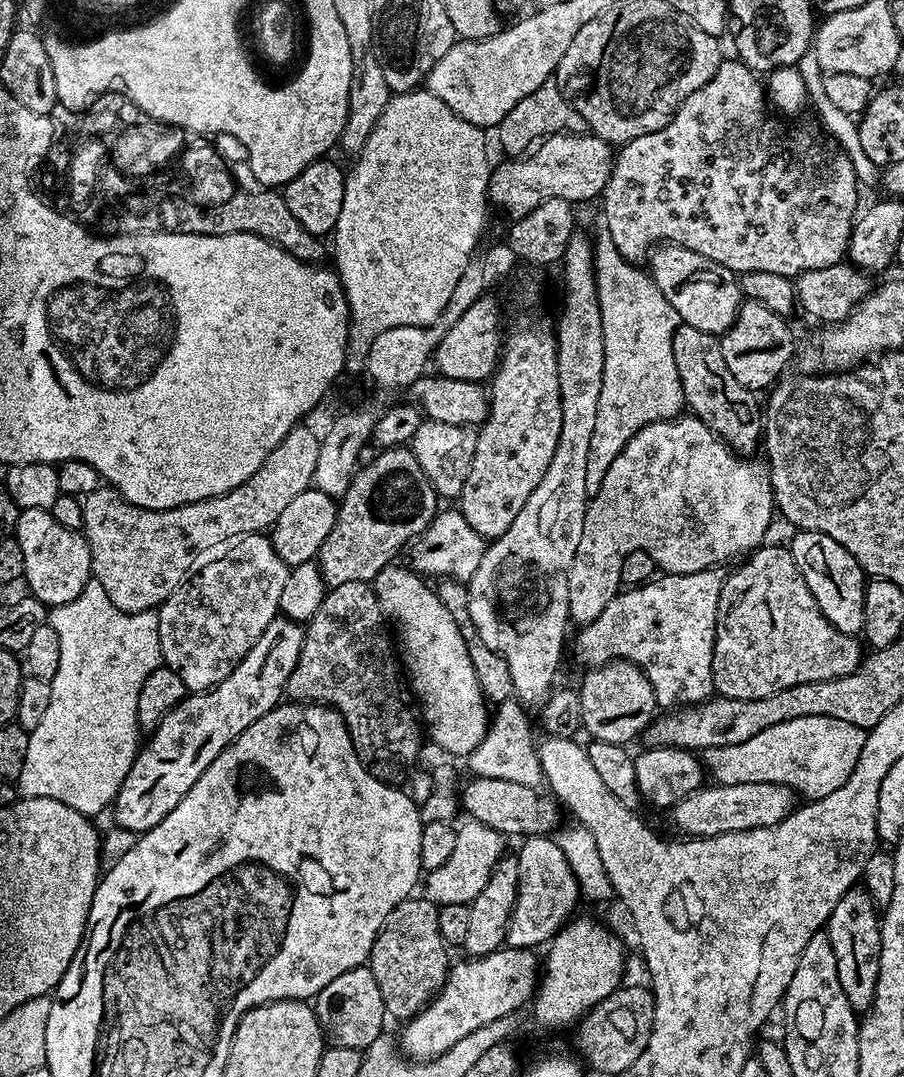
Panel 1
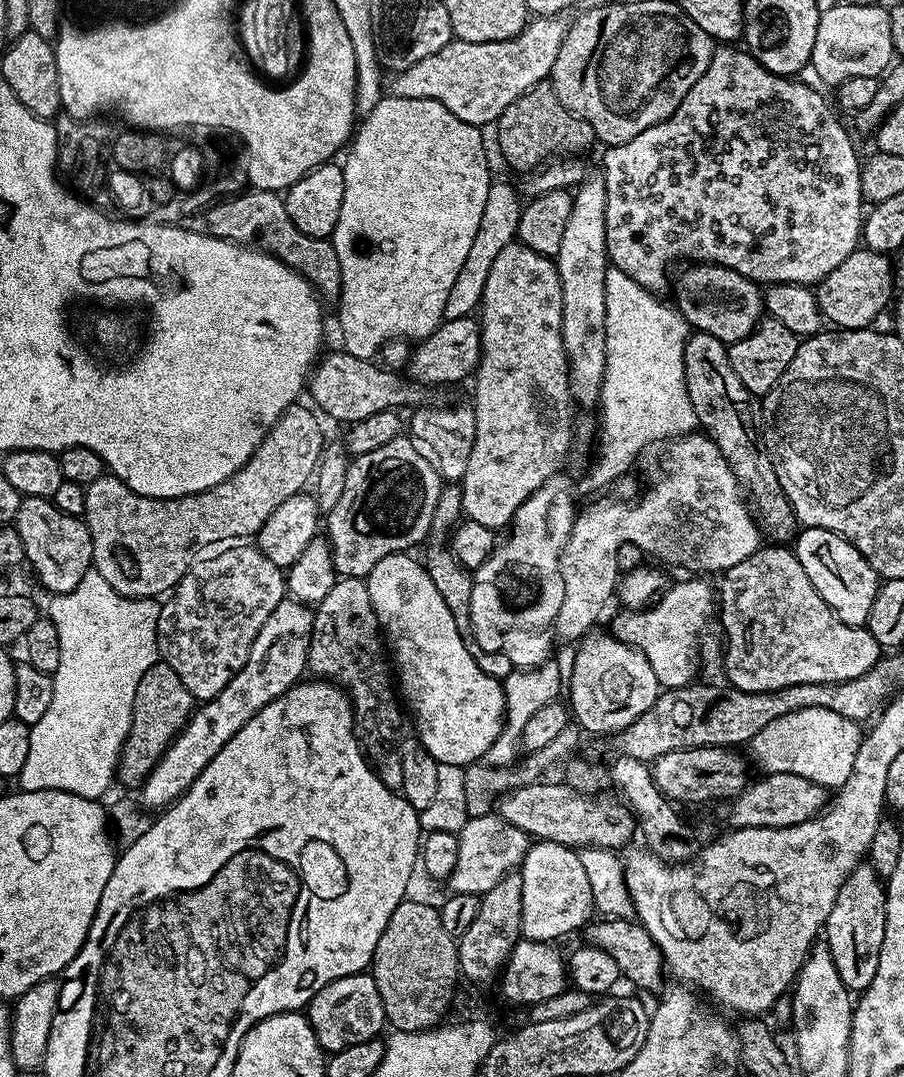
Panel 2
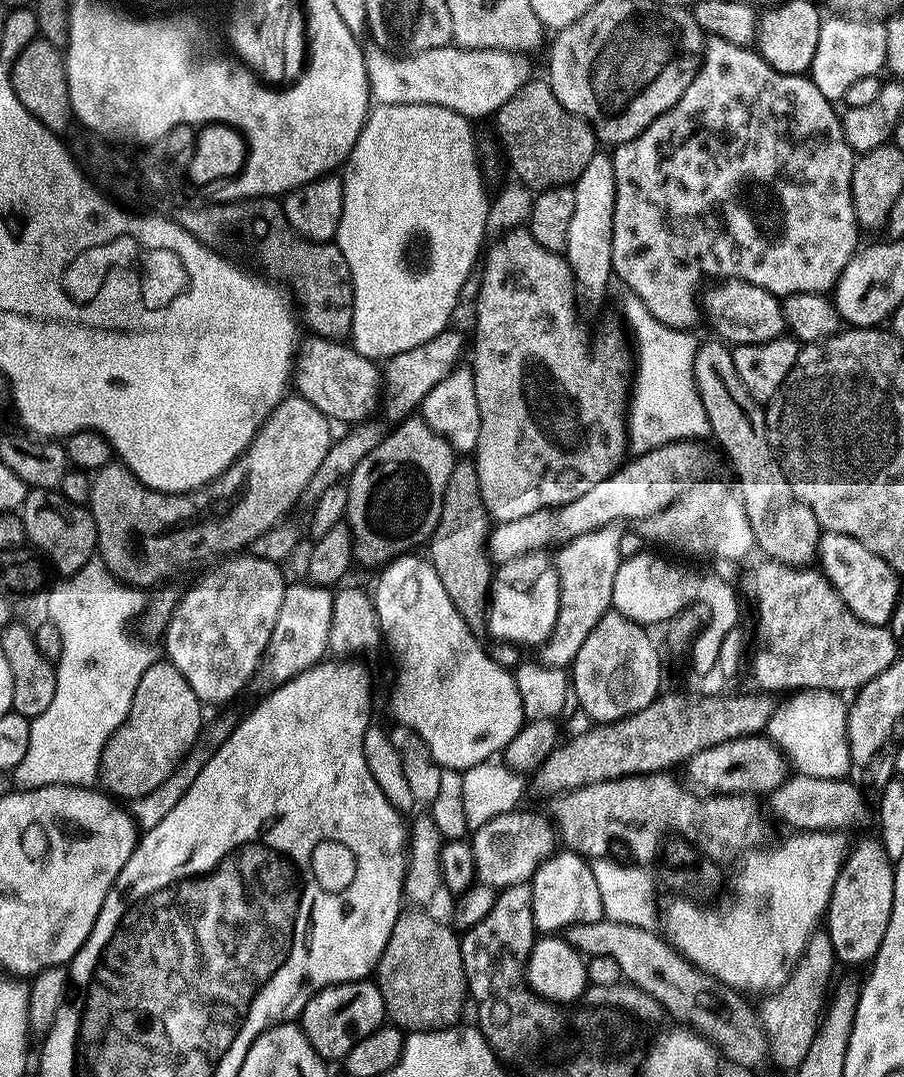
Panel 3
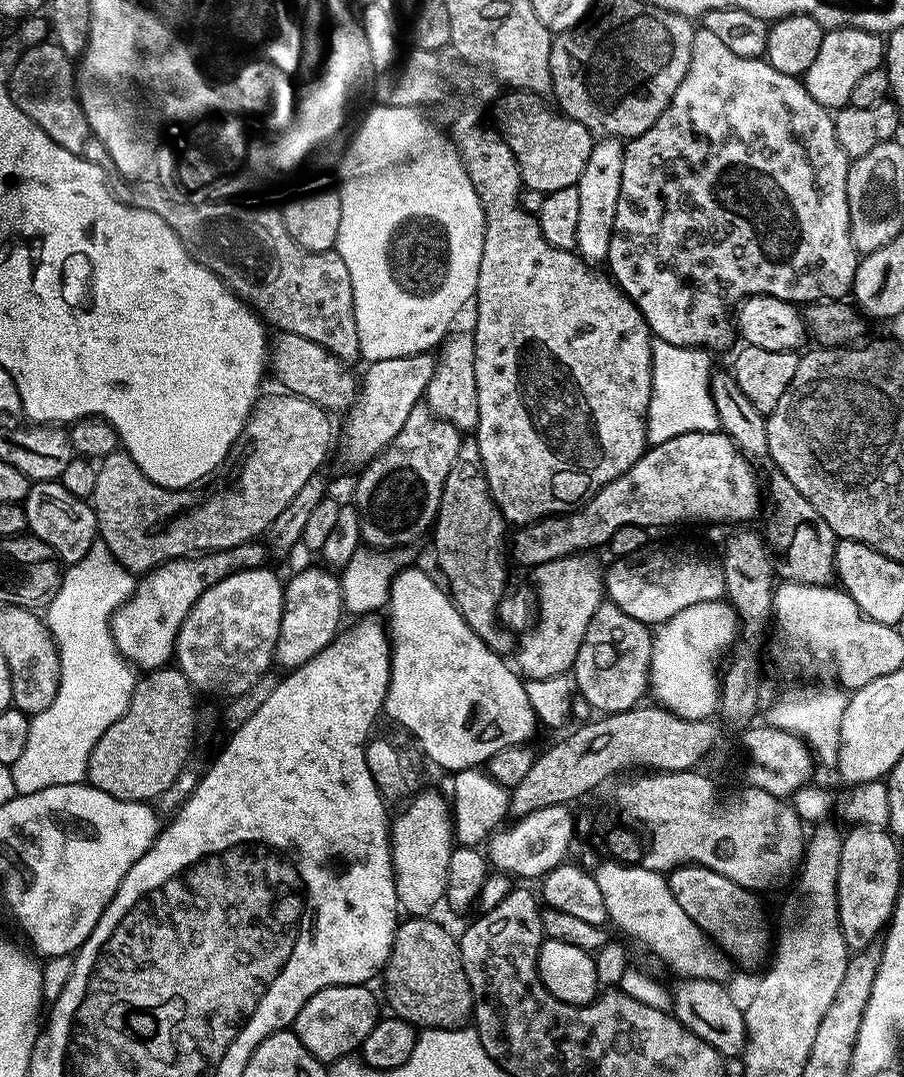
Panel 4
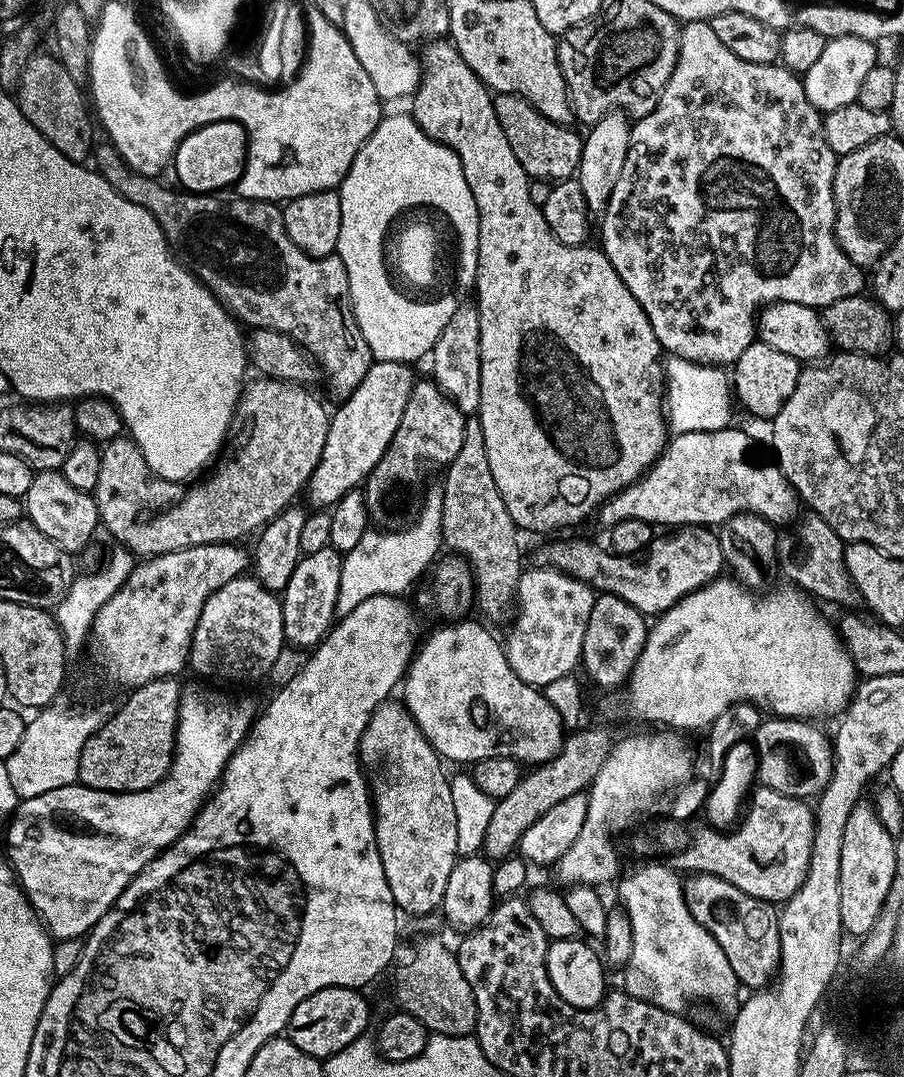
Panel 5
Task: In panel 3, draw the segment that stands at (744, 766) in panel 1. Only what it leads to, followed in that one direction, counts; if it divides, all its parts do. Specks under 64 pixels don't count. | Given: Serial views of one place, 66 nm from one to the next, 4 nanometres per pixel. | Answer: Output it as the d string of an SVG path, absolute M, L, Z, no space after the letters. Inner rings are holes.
M803 689L777 705L765 733L799 775L843 779L852 768L847 742L848 706L843 700L839 693L832 691Z

